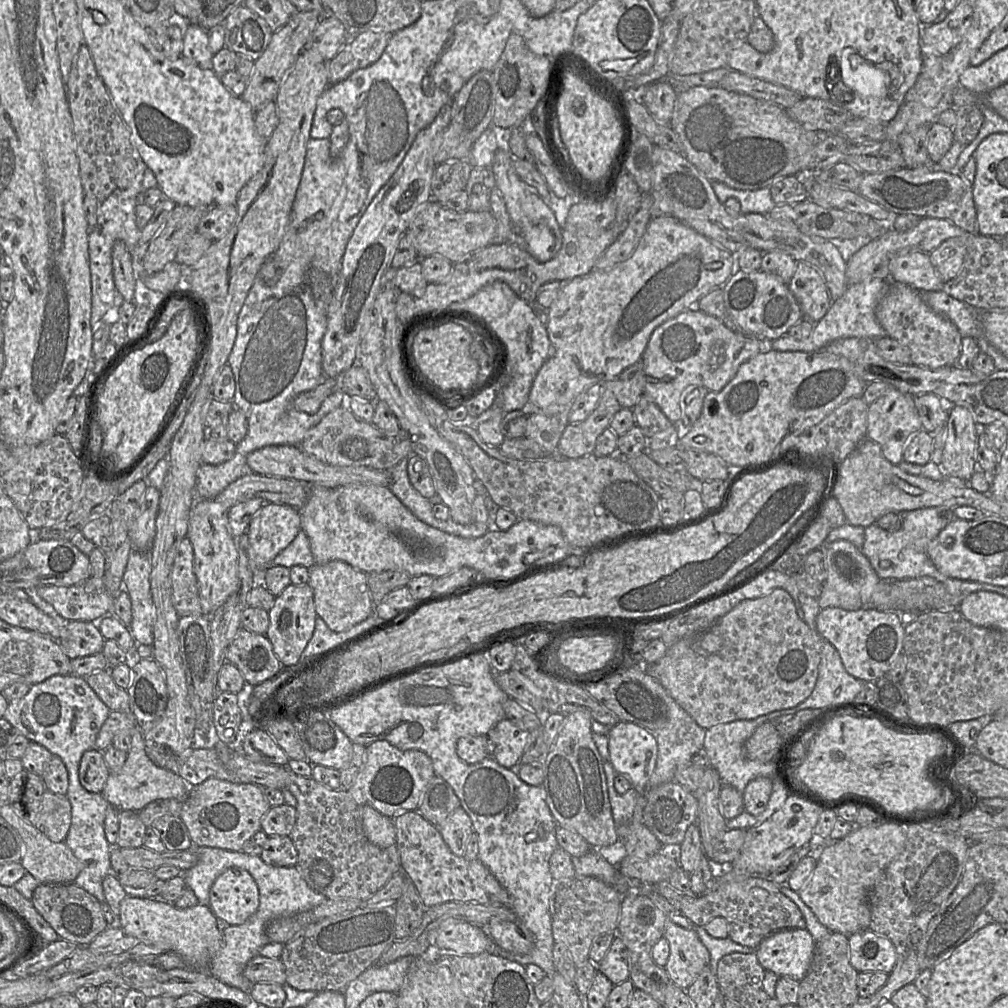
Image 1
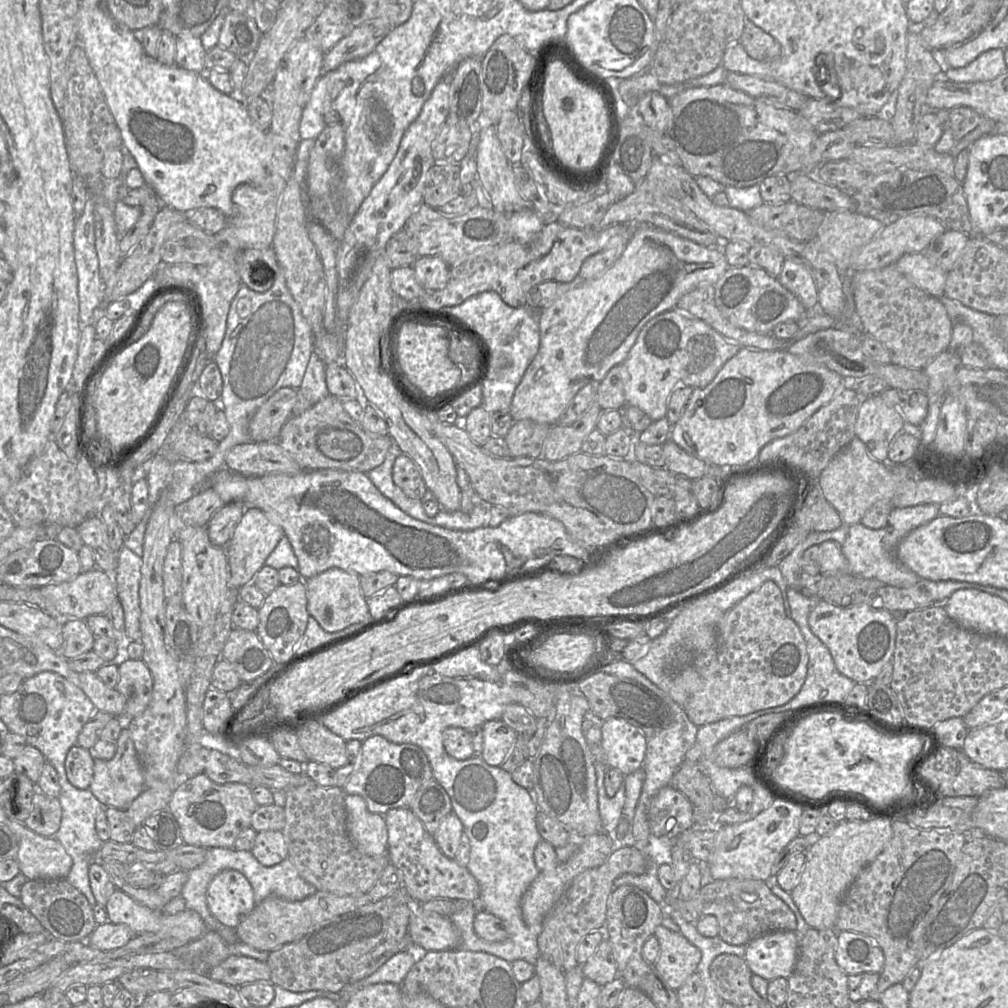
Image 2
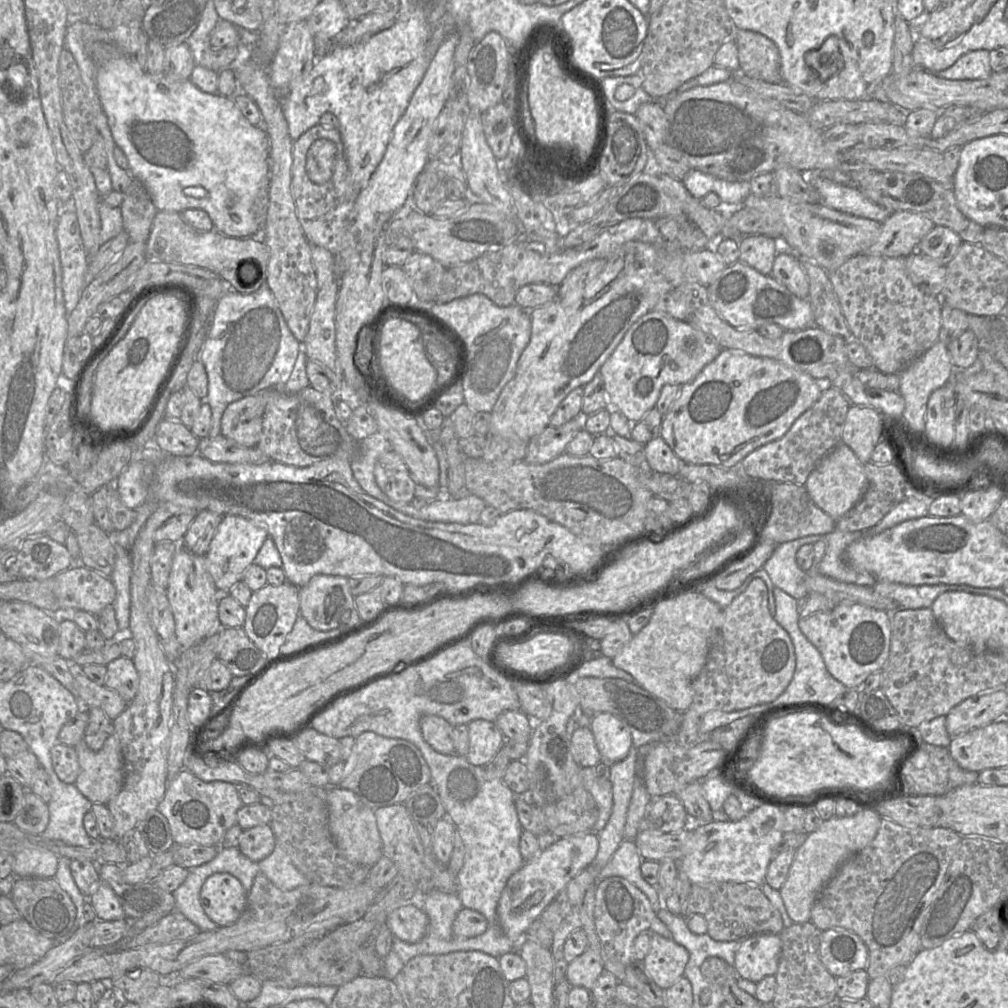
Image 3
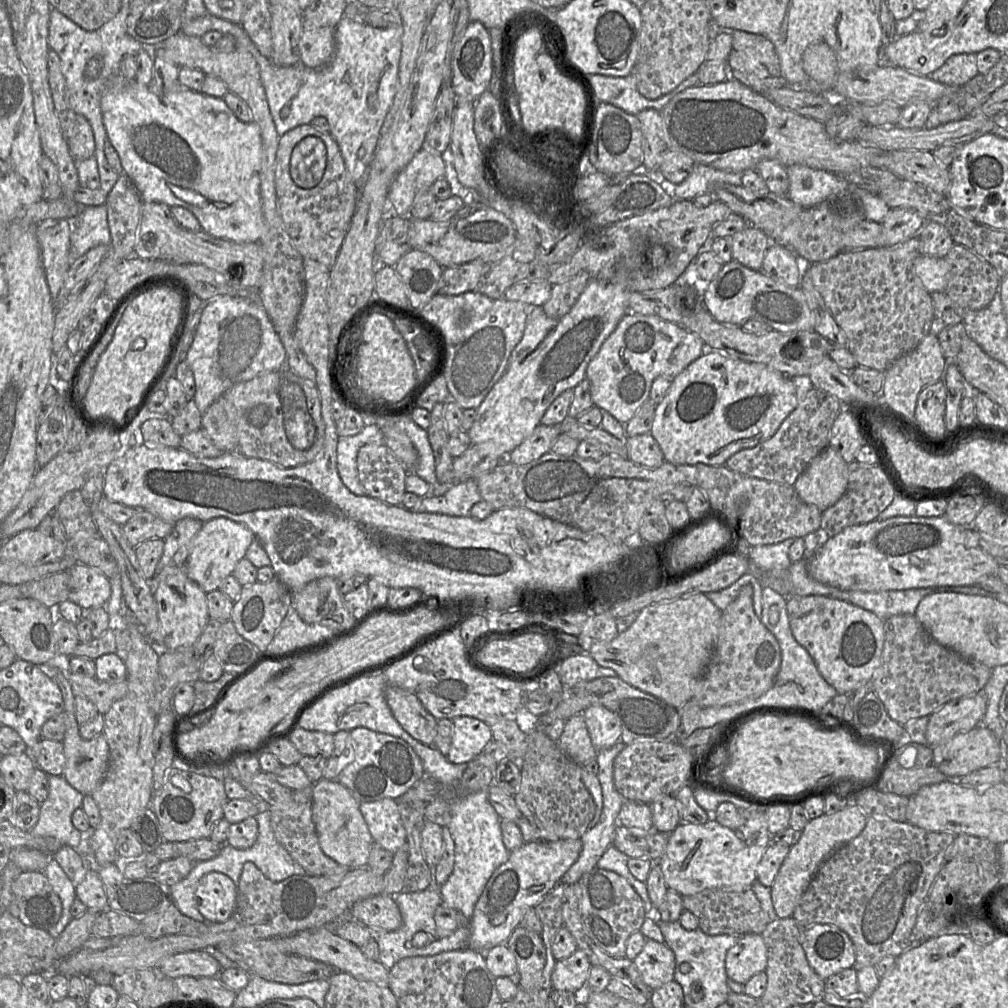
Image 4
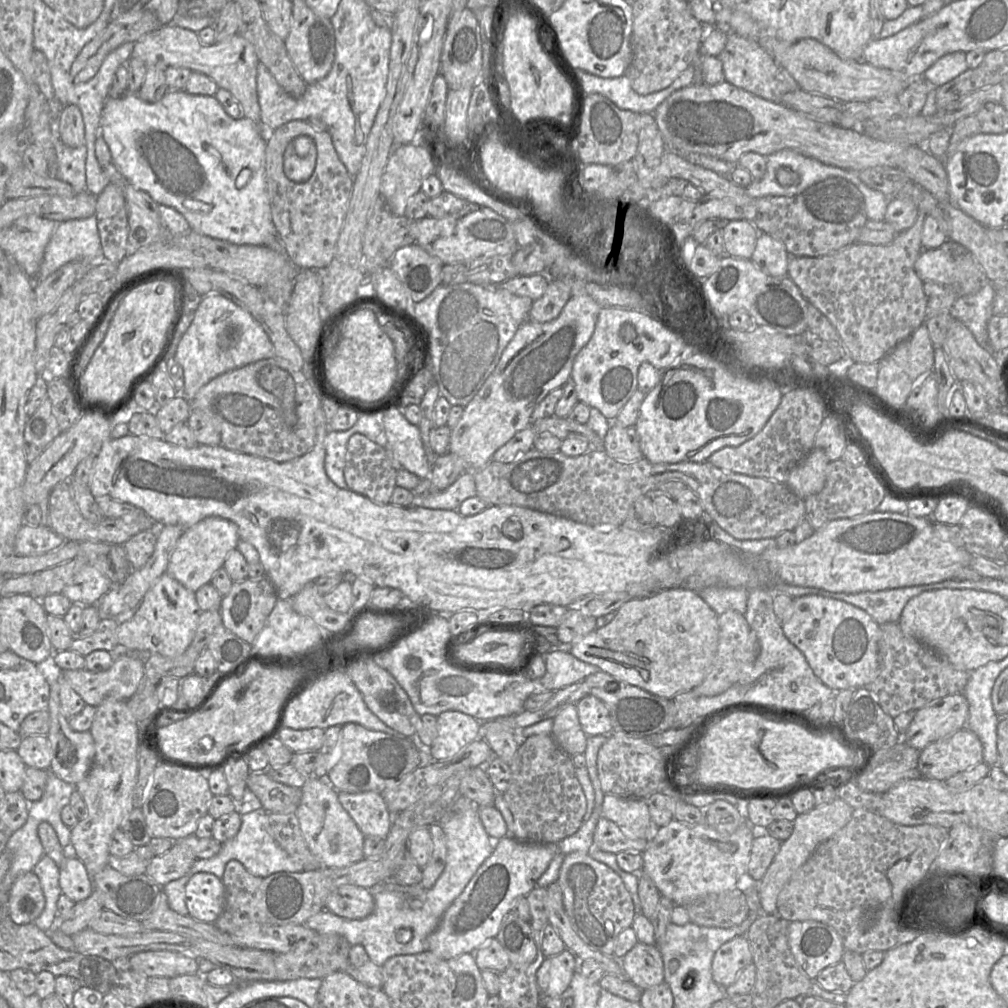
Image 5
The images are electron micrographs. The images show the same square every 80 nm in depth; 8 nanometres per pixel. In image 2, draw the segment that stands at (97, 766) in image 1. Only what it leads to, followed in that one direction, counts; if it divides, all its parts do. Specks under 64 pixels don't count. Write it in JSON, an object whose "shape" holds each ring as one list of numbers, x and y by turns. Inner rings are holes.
{"shape":[[78,745,73,746,65,760,67,778,75,787,88,790,94,773,93,753]]}

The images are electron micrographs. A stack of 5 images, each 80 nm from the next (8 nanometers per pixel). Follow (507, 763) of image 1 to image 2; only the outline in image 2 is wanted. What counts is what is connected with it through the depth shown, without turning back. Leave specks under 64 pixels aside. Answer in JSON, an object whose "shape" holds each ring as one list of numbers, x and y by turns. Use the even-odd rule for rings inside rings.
{"shape":[[501,719,486,721,479,730,483,739,479,756,492,766,501,766,519,734]]}

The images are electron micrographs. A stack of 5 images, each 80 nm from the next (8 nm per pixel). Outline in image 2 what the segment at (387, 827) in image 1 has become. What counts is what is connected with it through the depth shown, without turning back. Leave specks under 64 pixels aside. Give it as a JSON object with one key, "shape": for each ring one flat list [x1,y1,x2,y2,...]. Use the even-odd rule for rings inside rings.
{"shape":[[346,794,346,825,354,846,368,856,380,856,388,849,388,830,384,816,369,810,359,795]]}

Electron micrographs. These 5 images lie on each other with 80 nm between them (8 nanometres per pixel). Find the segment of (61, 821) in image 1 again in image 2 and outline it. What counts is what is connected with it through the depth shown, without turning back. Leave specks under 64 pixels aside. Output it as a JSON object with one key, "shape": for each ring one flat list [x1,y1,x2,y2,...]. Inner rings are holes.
{"shape":[[36,791,32,798,32,810,24,824,35,833,54,837,62,818,62,807,58,798]]}

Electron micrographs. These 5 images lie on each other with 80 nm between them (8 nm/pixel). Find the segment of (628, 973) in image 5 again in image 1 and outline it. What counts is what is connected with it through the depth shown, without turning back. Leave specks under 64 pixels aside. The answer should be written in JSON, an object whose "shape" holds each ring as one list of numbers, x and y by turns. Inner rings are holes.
{"shape":[[668,920,665,924,663,938,667,940,670,947,669,958,663,968,677,987,686,990,709,964,710,953,694,929,683,928]]}

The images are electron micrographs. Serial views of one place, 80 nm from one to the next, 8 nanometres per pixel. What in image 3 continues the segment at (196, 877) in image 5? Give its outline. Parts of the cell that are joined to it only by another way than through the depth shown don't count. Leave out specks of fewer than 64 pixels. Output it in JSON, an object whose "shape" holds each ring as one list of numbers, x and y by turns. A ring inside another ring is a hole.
{"shape":[[218,872,209,876,200,891,201,905,219,927,235,923,247,907,248,891,233,875]]}

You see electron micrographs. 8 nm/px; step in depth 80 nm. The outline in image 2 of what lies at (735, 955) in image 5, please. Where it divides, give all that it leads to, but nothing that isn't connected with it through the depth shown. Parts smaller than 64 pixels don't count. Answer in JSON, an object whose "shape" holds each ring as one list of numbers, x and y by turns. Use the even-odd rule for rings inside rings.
{"shape":[[790,930,765,933,746,945,743,958,754,975,769,981,788,978,797,961,799,937]]}

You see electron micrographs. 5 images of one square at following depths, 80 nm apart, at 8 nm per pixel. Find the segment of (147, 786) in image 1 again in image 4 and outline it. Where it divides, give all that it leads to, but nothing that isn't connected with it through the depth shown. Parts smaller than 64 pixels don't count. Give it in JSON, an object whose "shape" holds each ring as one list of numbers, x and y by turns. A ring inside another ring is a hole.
{"shape":[[64,711,66,732,62,741,66,764,62,776,68,783,84,796,90,796,102,784,109,765,110,749,105,737,101,734,91,740,82,739,79,735,79,724,75,713]]}

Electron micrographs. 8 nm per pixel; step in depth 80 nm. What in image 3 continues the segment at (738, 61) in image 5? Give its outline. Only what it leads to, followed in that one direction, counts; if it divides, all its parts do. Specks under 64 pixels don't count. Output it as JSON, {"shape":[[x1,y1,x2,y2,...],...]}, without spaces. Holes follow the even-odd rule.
{"shape":[[742,29,736,30,734,41,740,73,768,83,782,83,780,53,773,41,758,32]]}

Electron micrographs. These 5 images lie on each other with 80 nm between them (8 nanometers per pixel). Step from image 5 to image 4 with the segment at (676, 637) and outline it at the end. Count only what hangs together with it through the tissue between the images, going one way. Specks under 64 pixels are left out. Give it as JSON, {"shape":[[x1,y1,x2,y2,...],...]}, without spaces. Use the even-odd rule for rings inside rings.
{"shape":[[686,593,643,608,627,630,619,633,610,642,594,643,589,655,600,666,614,670,626,683,665,701,678,710,698,693,699,680,710,661,718,637,721,615,722,611,706,594]]}

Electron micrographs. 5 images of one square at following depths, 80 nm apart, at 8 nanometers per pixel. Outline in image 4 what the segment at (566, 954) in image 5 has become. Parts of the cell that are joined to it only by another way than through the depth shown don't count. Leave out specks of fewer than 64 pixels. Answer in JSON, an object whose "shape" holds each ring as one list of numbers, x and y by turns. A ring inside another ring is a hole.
{"shape":[[577,950,570,957,557,960,551,974,554,992,576,992,587,988,589,971,592,967,587,955]]}

